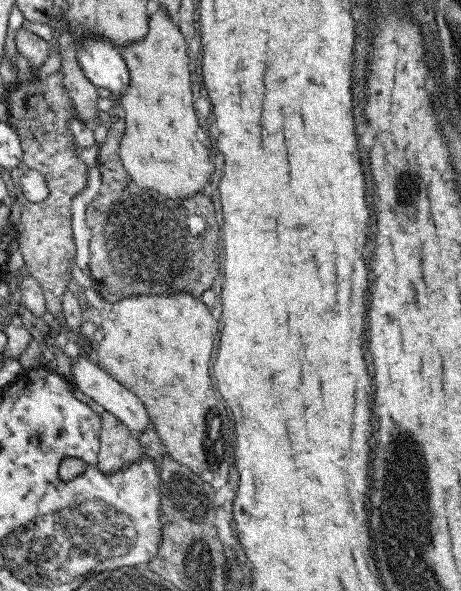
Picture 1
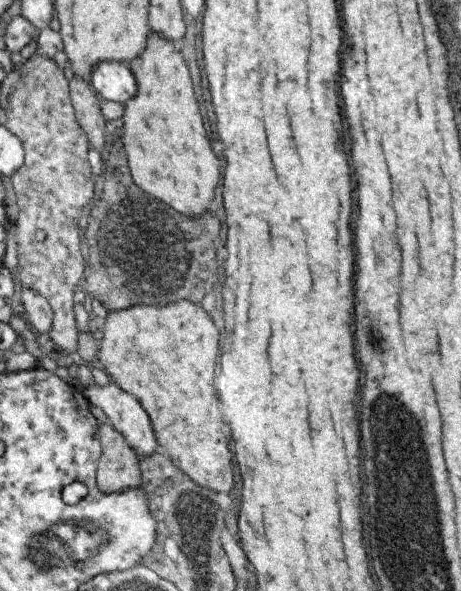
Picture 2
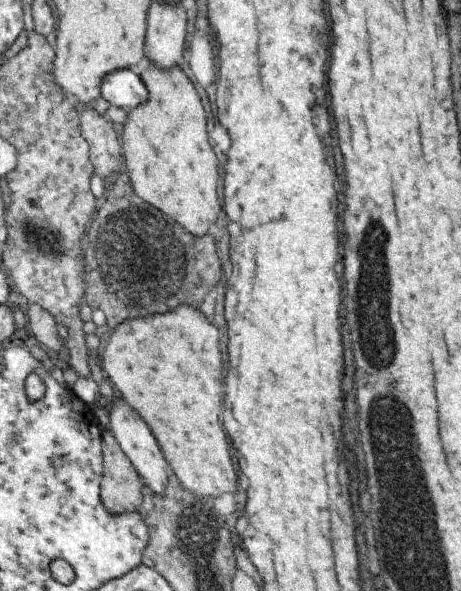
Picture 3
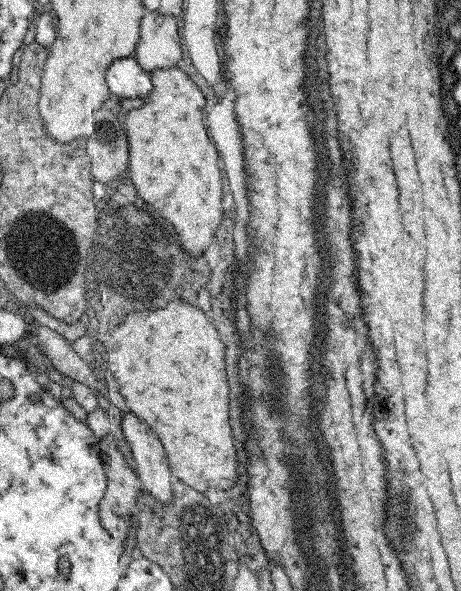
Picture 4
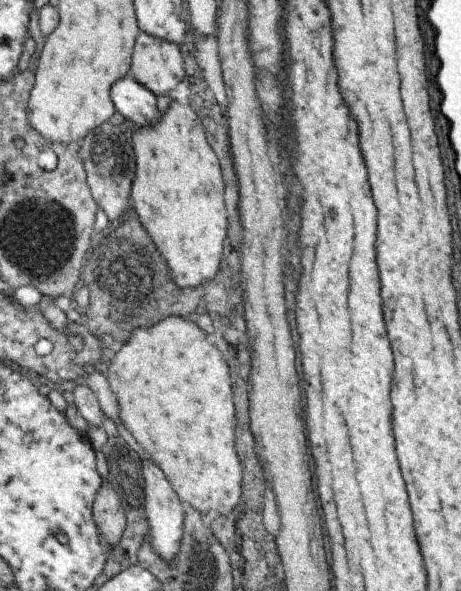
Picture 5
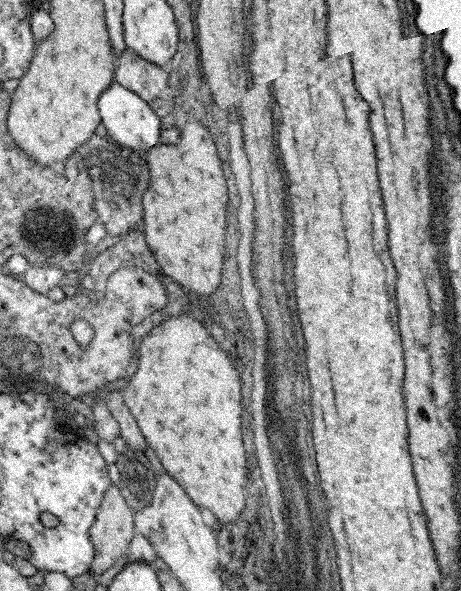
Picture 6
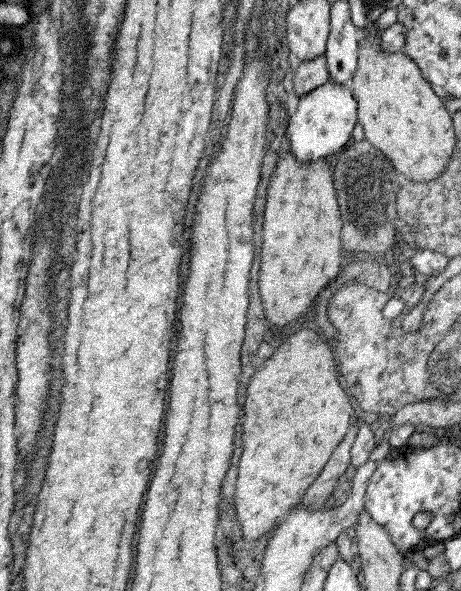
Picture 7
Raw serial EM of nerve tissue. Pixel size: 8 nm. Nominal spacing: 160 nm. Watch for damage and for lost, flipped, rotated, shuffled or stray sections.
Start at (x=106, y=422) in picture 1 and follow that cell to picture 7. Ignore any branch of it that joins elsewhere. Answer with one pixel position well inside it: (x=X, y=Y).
(x=381, y=567)

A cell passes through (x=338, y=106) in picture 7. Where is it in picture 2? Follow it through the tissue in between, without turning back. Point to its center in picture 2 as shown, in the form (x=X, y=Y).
(x=115, y=81)

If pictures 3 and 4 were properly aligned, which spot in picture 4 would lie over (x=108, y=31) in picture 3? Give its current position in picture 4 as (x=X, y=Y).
(x=107, y=19)

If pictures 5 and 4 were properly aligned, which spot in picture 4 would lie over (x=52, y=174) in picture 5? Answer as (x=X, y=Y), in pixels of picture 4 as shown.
(x=53, y=186)

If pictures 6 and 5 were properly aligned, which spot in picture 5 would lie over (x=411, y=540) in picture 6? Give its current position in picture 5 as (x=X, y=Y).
(x=401, y=544)

